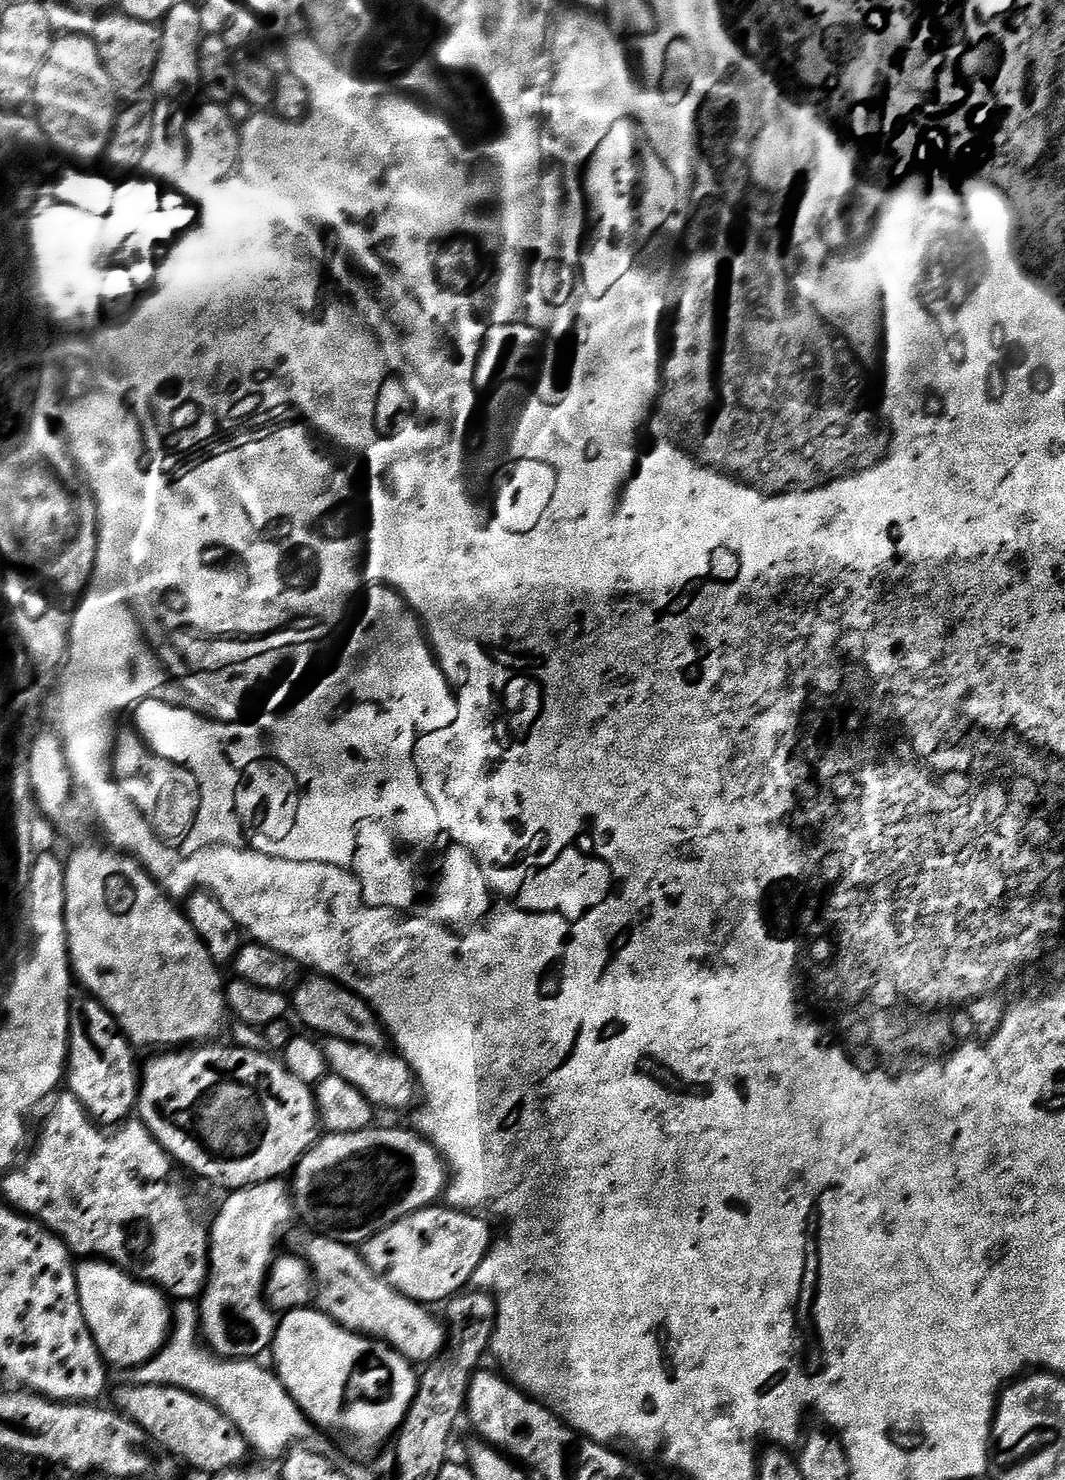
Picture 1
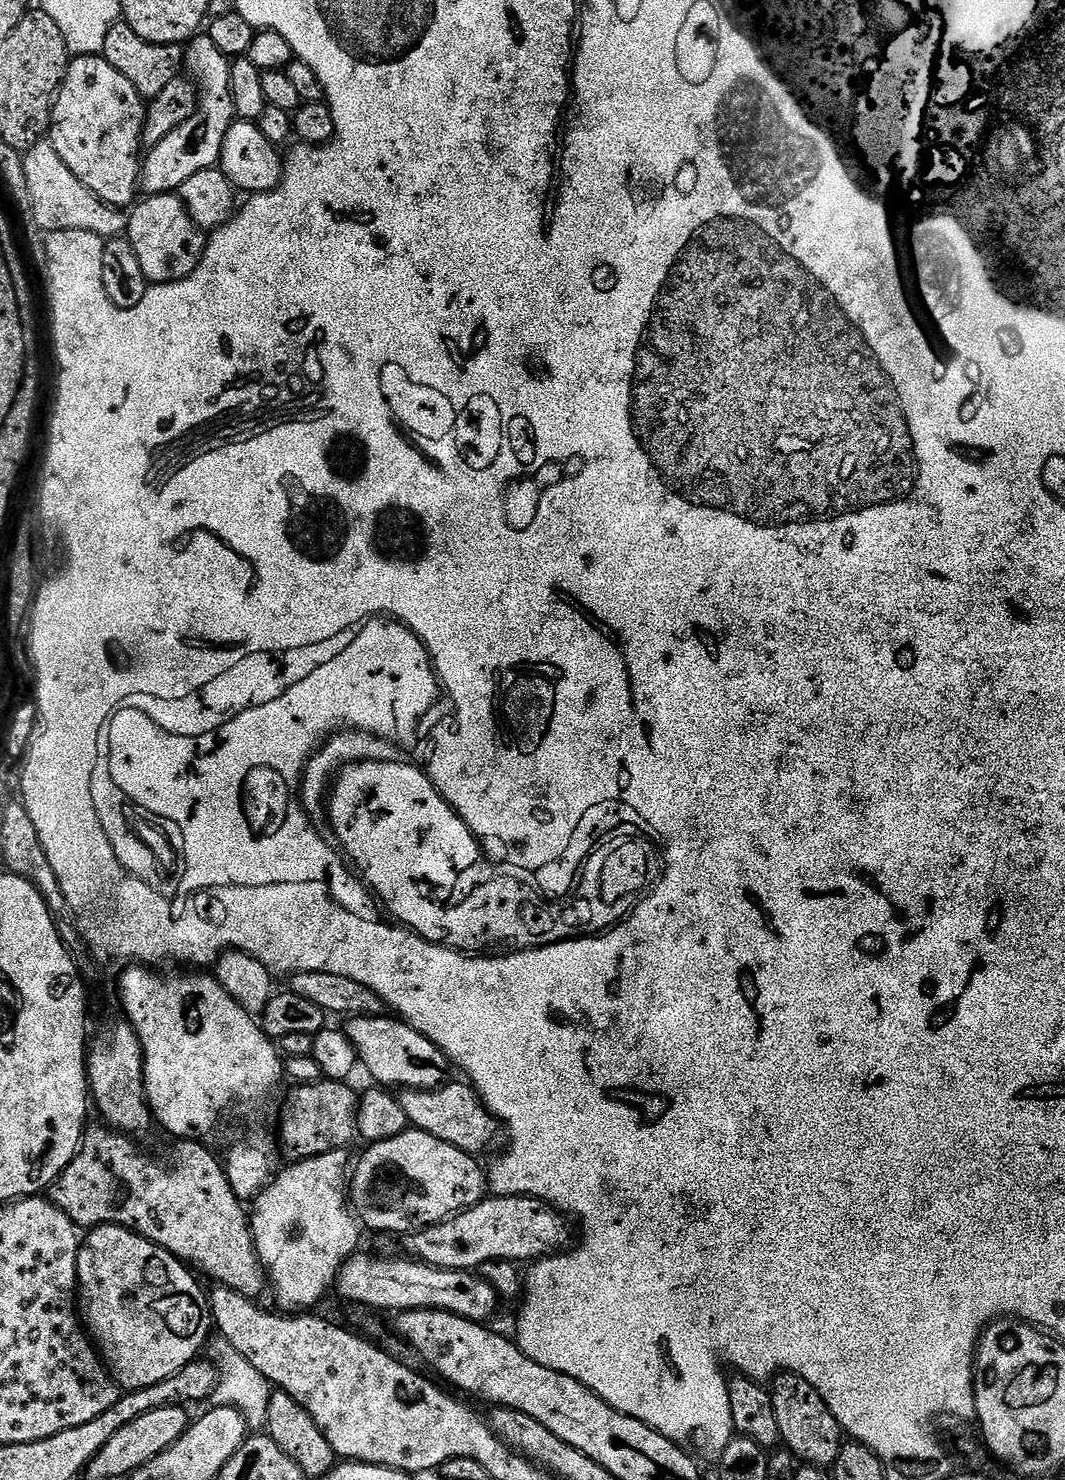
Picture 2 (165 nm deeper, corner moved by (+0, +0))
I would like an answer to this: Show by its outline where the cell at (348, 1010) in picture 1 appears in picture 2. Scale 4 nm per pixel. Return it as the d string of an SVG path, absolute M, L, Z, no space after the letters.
M353 1016L342 1030L354 1042L362 1068L373 1076L377 1085L388 1090L415 1090L425 1092L431 1088L443 1088L449 1083L450 1061L443 1050L427 1040L411 1024L388 1016Z

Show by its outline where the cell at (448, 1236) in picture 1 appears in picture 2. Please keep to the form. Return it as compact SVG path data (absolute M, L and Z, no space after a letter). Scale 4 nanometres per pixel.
M492 1196L481 1200L472 1208L467 1208L465 1212L459 1212L457 1216L444 1220L441 1224L432 1224L420 1232L411 1233L407 1237L408 1248L413 1252L409 1253L421 1264L459 1272L479 1270L484 1264L495 1260L535 1262L545 1256L559 1254L573 1243L574 1232L573 1229L572 1232L568 1229L567 1223L569 1224L569 1221L556 1209L541 1200L533 1200L530 1196Z

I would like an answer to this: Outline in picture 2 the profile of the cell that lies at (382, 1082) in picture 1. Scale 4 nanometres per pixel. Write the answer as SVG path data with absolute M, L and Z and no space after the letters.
M449 1082L443 1088L431 1088L425 1092L404 1090L399 1093L398 1099L402 1110L406 1110L409 1125L415 1131L430 1134L442 1142L450 1142L450 1146L458 1146L458 1150L468 1152L471 1156L479 1157L480 1152L486 1151L499 1136L501 1139L502 1125L500 1121L485 1108L484 1103L480 1101L480 1097L476 1094L476 1089L467 1082L461 1082L461 1084Z

